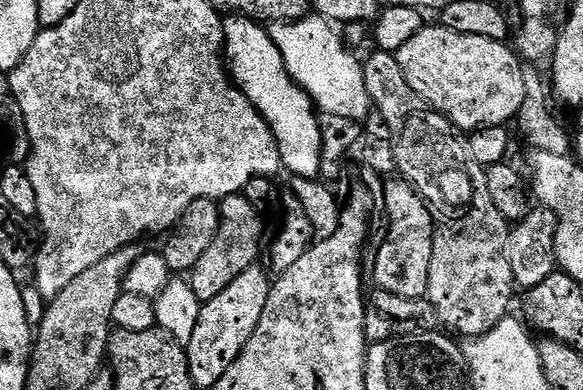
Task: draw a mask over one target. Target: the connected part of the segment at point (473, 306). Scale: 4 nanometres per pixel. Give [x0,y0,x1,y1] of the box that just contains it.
[363,50,518,339]

